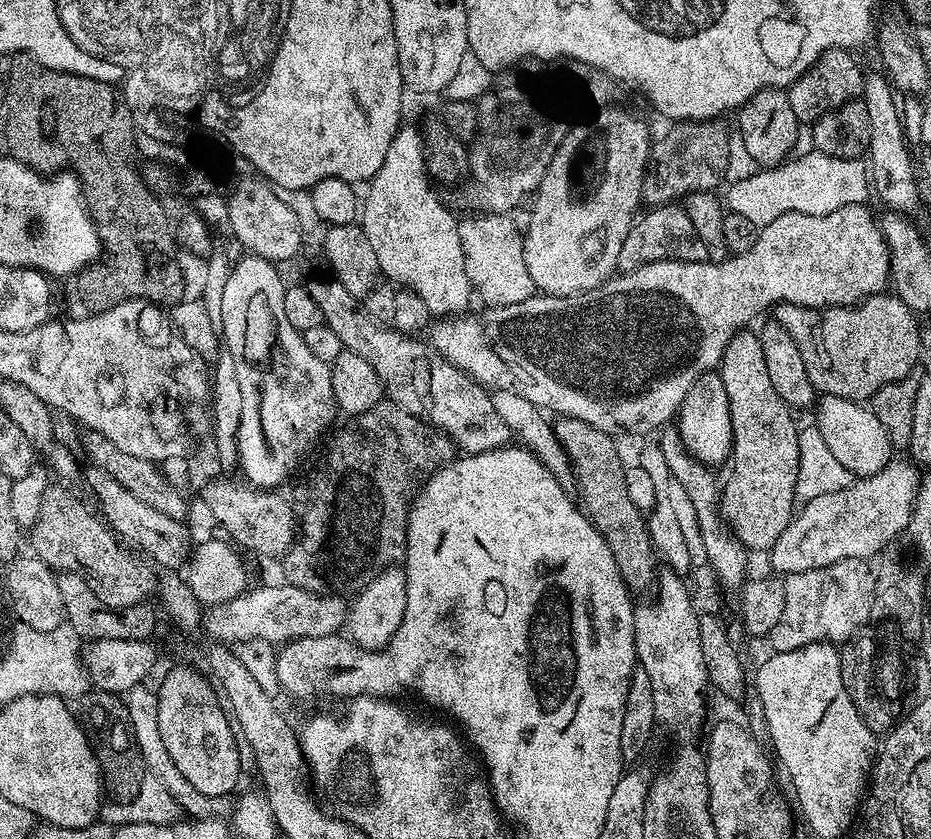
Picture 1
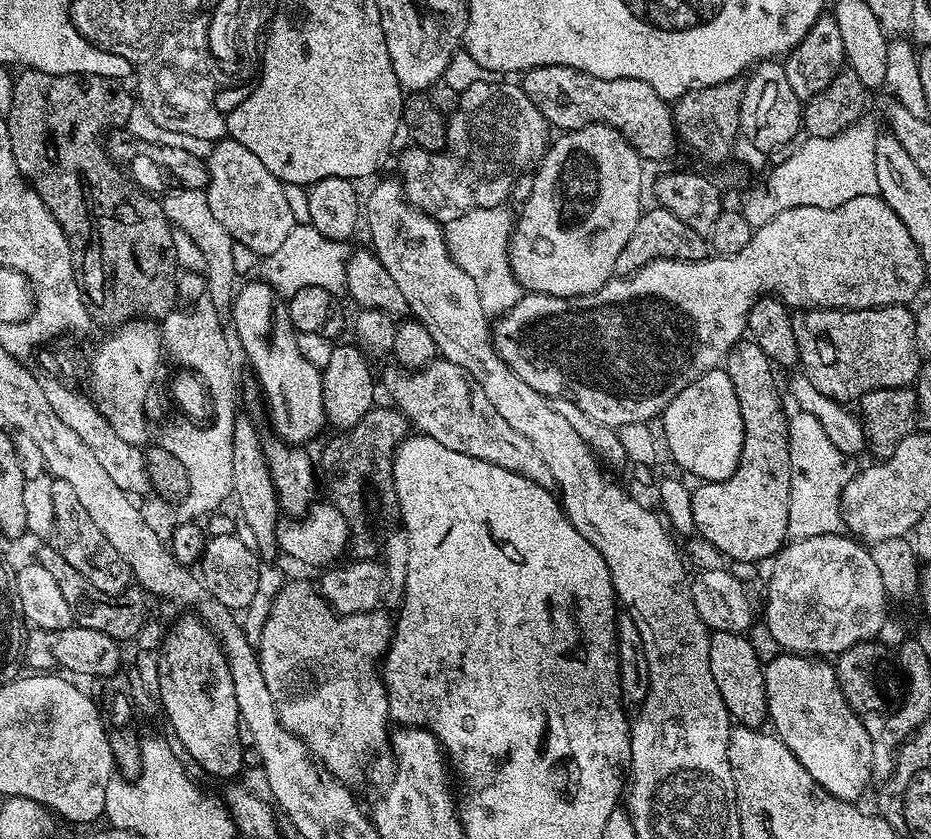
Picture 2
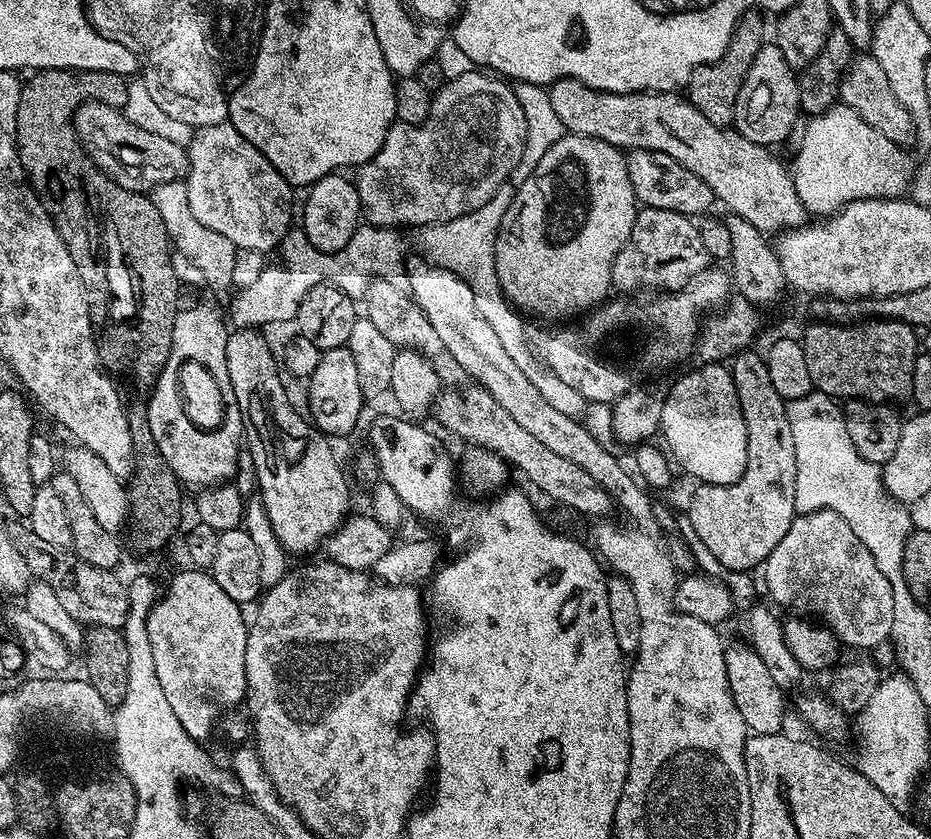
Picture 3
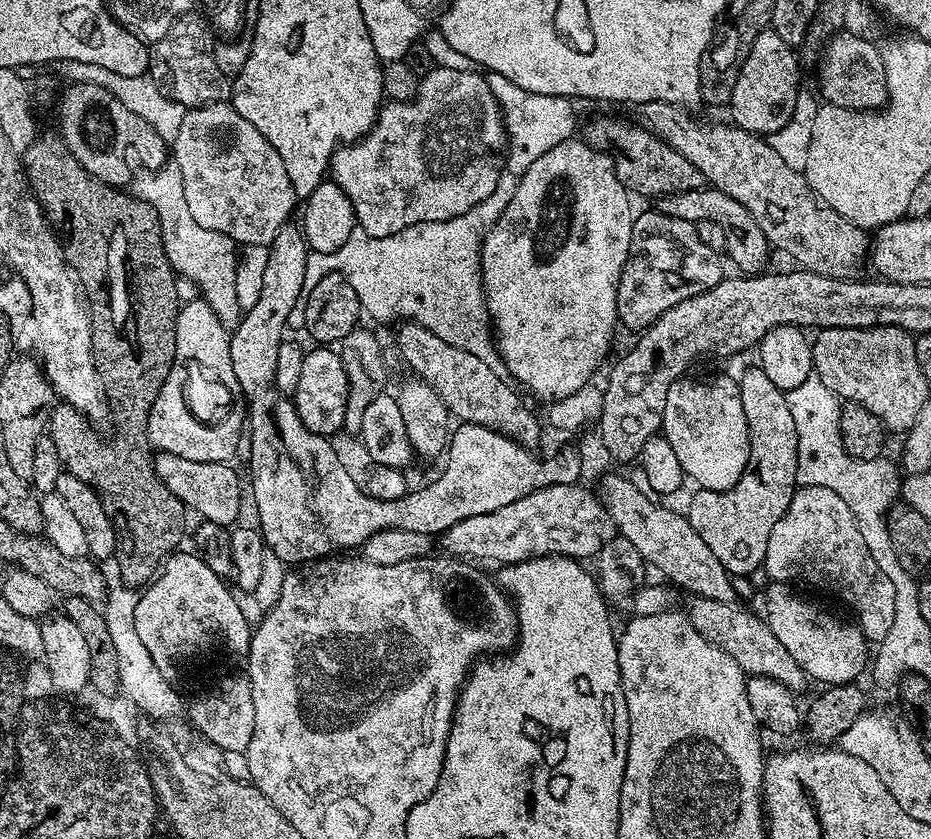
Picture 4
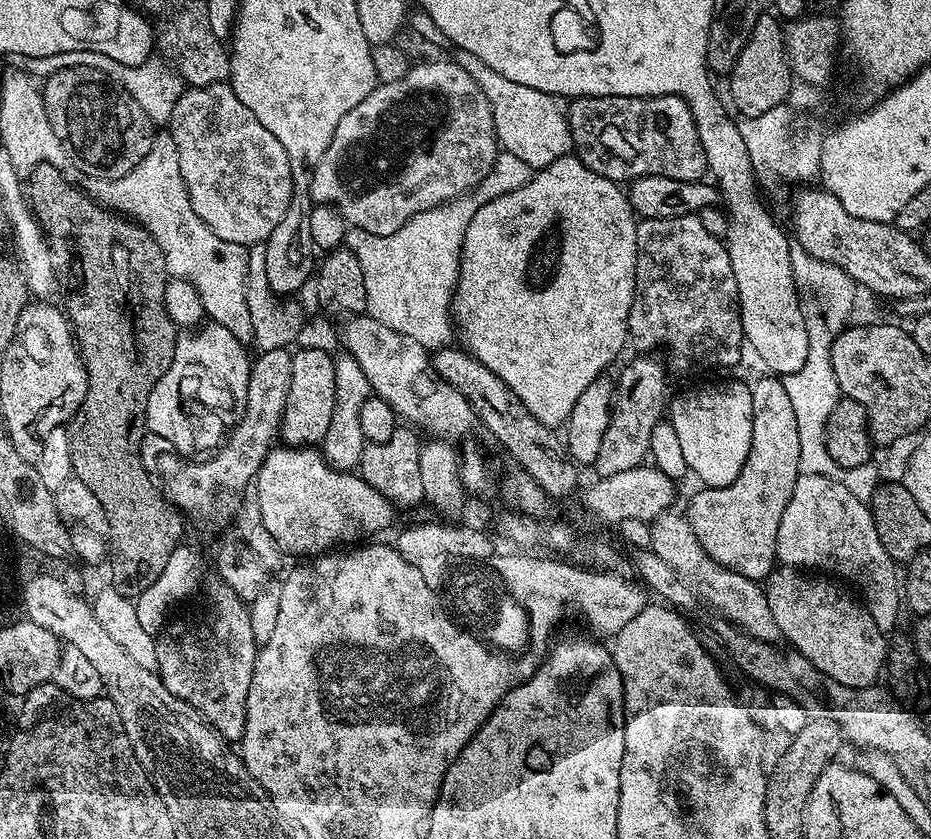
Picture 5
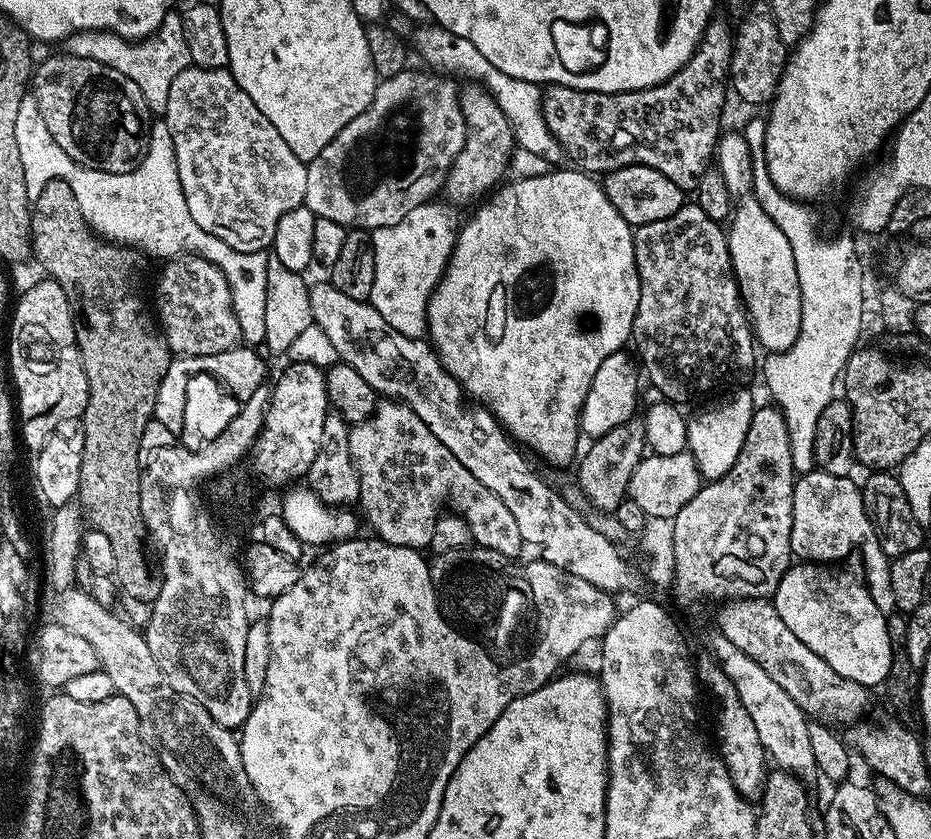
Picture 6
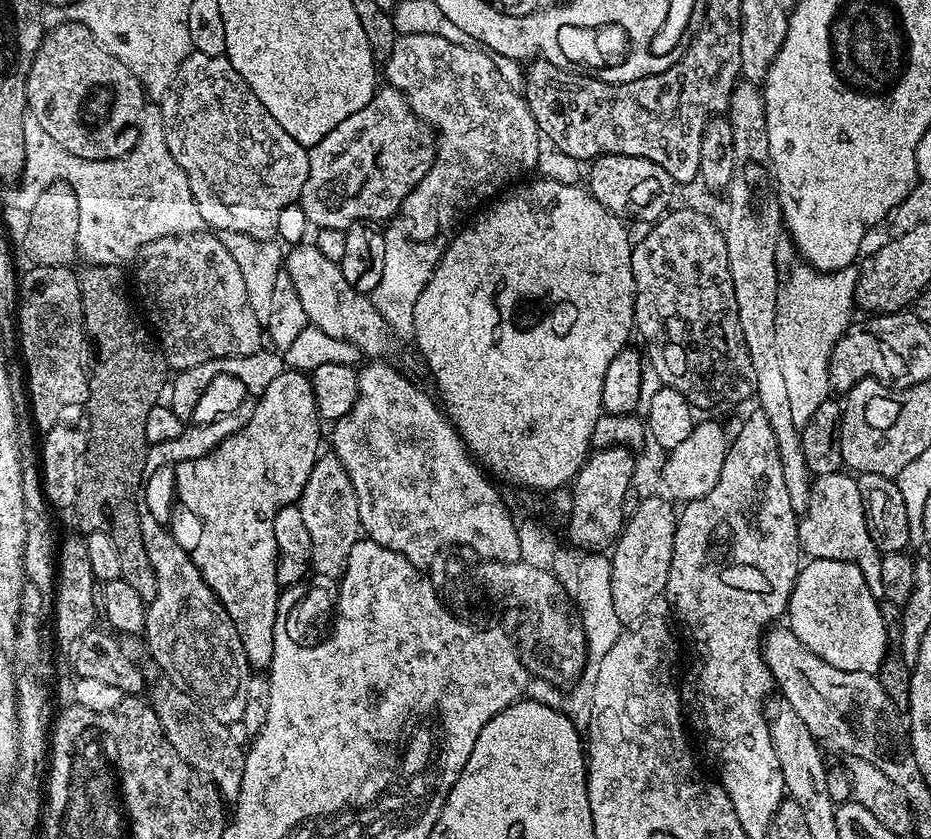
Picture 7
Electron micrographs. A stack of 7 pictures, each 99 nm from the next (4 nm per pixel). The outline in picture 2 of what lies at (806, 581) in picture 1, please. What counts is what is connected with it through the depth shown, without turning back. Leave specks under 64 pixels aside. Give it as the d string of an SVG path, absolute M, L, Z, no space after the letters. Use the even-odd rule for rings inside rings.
M835 531L823 532L821 536L785 543L771 561L768 601L764 604L762 620L767 624L778 648L785 653L815 654L820 658L832 658L858 642L876 640L889 619L890 597L882 586L882 574L878 574L878 566L874 566L871 551L851 535L836 535L840 534Z

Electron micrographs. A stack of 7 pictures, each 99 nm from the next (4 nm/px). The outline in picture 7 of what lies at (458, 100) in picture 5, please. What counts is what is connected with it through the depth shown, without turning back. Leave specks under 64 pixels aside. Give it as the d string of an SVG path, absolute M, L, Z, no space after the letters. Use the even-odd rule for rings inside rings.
M384 86L377 91L358 114L350 114L346 122L334 126L322 142L308 153L308 177L298 201L313 229L349 228L361 222L385 222L400 211L402 202L422 182L426 170L436 157L436 136L427 124L423 124L409 106L407 98L398 90Z

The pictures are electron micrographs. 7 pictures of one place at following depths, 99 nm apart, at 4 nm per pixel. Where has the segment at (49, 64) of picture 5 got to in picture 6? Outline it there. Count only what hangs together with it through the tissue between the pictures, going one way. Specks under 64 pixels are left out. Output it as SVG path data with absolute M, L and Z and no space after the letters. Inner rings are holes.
M170 14L160 23L158 34L146 36L143 40L123 40L115 32L75 32L63 41L62 48L69 56L102 62L126 74L126 78L134 78L134 82L138 82L138 90L142 90L142 98L146 98L148 108L153 114L164 113L166 98L170 98L170 85L174 78L178 78L178 74L182 74L182 70L190 67L184 21L176 14Z

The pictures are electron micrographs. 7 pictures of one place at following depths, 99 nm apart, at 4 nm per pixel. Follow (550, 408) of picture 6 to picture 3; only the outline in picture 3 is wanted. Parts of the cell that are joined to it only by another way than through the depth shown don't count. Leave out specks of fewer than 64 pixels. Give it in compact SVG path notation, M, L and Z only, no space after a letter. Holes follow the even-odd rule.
M565 134L558 142L554 142L554 146L550 146L550 150L546 150L546 154L542 154L542 162L538 162L538 166L534 166L534 174L530 174L530 178L526 178L526 182L519 184L512 192L512 201L508 209L504 211L502 226L498 226L494 258L498 270L498 282L502 286L504 297L508 299L513 308L521 313L527 314L529 317L532 315L541 316L544 320L556 320L552 322L564 322L569 318L579 317L605 303L613 291L612 267L614 266L614 258L618 258L618 250L622 250L622 246L626 246L626 238L630 238L630 230L634 230L634 218L637 211L638 201L634 194L634 186L630 186L627 155L621 149L615 148L610 142L602 142L598 138Z

